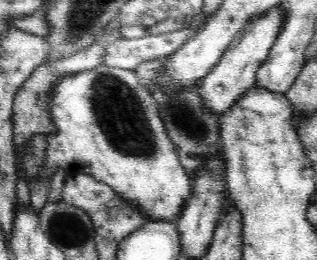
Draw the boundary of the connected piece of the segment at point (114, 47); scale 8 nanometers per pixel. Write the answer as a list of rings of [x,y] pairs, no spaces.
[[[193,28],[161,35],[147,35],[139,39],[115,38],[105,49],[103,64],[133,70],[139,63],[170,56],[189,40],[191,35],[195,35]]]

